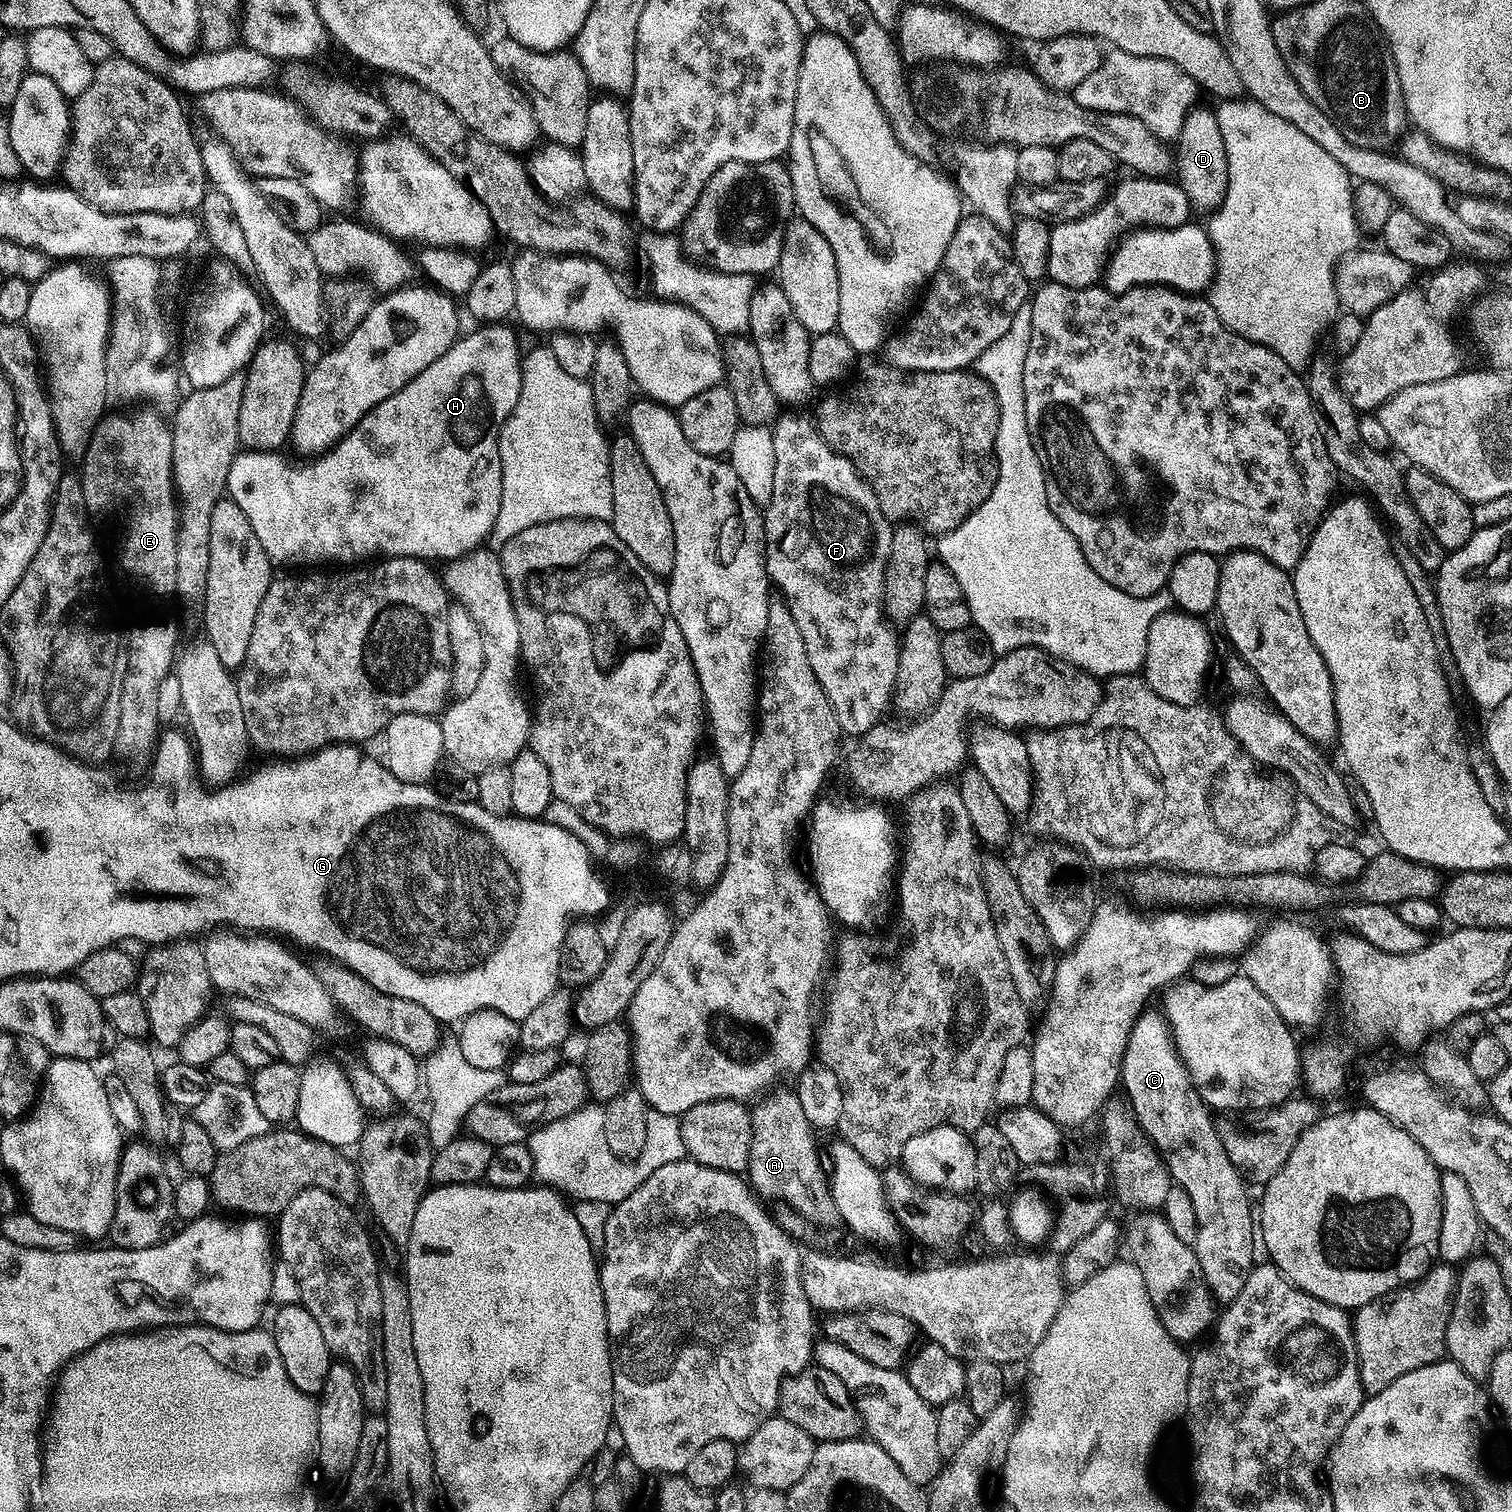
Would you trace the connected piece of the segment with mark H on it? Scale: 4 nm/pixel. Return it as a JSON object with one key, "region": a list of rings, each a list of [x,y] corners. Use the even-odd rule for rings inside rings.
{"region":[[[503,323],[489,324],[487,326],[480,326],[475,332],[469,332],[461,335],[455,344],[450,346],[450,350],[446,350],[446,354],[442,354],[442,358],[438,358],[434,362],[430,362],[430,366],[426,366],[426,370],[422,370],[413,378],[406,386],[402,386],[402,390],[395,392],[390,398],[386,398],[381,404],[375,404],[371,410],[360,421],[356,423],[356,427],[351,428],[350,431],[341,438],[337,444],[332,445],[327,452],[323,453],[319,458],[312,458],[309,464],[304,464],[301,468],[292,468],[292,464],[288,460],[283,460],[280,457],[279,451],[275,452],[249,452],[247,450],[237,451],[234,462],[230,462],[230,474],[228,475],[228,486],[226,489],[227,495],[238,506],[238,510],[242,510],[242,514],[246,514],[246,519],[250,521],[250,526],[254,526],[254,534],[258,534],[258,542],[262,542],[262,550],[266,550],[269,560],[273,565],[280,566],[287,560],[348,560],[344,562],[356,562],[359,556],[376,556],[391,558],[393,556],[413,556],[416,560],[426,560],[429,562],[447,562],[449,560],[456,560],[459,556],[464,556],[465,553],[473,551],[485,543],[492,535],[492,527],[498,518],[498,506],[502,502],[502,462],[500,461],[500,429],[504,426],[504,421],[512,412],[514,406],[520,397],[520,366],[522,363],[522,355],[519,350],[517,341],[517,333],[511,332],[510,329],[504,328]]]}

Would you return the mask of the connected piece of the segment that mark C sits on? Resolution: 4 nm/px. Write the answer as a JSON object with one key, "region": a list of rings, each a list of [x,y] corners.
{"region":[[[1144,1010],[1132,1027],[1126,1042],[1124,1061],[1120,1063],[1122,1092],[1140,1128],[1160,1152],[1173,1181],[1194,1202],[1198,1218],[1198,1238],[1194,1245],[1204,1284],[1213,1301],[1227,1306],[1246,1286],[1246,1278],[1254,1267],[1251,1242],[1254,1231],[1254,1208],[1248,1205],[1245,1177],[1230,1162],[1226,1146],[1222,1146],[1213,1113],[1193,1086],[1186,1066],[1176,1053],[1168,1021],[1159,1011]]]}

